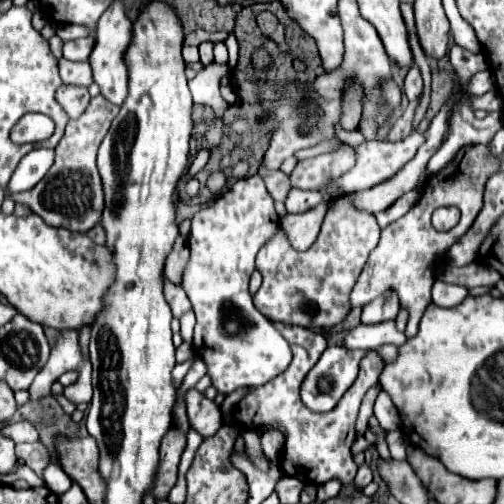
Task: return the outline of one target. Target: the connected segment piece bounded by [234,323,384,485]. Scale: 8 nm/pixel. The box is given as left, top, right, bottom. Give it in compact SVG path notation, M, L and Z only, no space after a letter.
M274 323L274 325L292 347L292 353L294 353L292 363L282 375L278 375L266 385L256 387L252 393L248 393L234 409L234 421L244 429L260 429L274 423L282 429L284 447L282 447L280 467L286 475L292 477L292 469L294 469L300 475L300 479L304 479L304 483L324 485L326 481L332 481L332 479L338 479L340 483L348 483L356 475L356 463L352 459L350 447L356 439L354 423L358 417L358 409L366 391L378 385L378 377L384 369L384 361L376 353L368 353L366 359L362 359L360 363L360 373L354 385L346 391L346 395L338 401L338 405L330 413L318 415L308 411L302 405L298 391L306 371L310 371L310 367L318 361L318 357L326 349L326 339L320 333L312 333L312 330L306 327L286 327L282 323Z

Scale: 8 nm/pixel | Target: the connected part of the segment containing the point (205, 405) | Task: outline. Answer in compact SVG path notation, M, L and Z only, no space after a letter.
M196 389L188 391L188 395L186 395L186 407L188 407L190 427L196 429L204 439L212 437L220 429L222 415L220 415L218 405L214 405L214 401L208 401Z

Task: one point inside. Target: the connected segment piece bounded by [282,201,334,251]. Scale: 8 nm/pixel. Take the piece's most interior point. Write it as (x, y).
(303, 229)

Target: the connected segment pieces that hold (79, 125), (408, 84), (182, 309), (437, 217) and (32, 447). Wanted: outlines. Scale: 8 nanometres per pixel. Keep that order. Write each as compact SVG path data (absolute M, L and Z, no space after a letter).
M102 95L94 97L82 117L68 121L66 133L56 147L54 165L42 177L42 181L30 191L12 195L12 199L16 203L26 203L32 213L40 215L52 227L66 227L68 231L78 233L86 233L88 229L92 229L100 221L104 207L102 181L96 169L96 153L118 111L120 109L116 105L110 105Z
M412 65L406 75L406 81L404 81L404 95L410 101L416 101L420 97L420 93L422 93L422 75L420 75L418 65Z
M166 281L166 299L168 299L168 305L172 307L172 313L174 313L176 319L180 319L186 311L192 311L186 293L170 281Z
M440 207L432 215L432 225L436 229L452 229L460 219L460 211L456 207Z
M22 443L15 446L15 453L18 459L23 459L28 466L33 468L36 475L42 479L44 467L50 463L50 451L36 443Z

